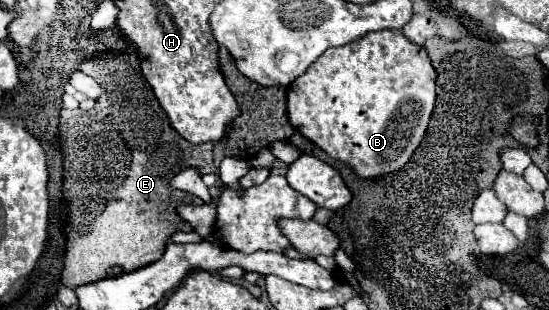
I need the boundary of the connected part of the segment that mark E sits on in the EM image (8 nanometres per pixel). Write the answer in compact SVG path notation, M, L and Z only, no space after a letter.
M117 27L99 31L91 29L87 37L87 59L81 63L81 69L70 76L64 89L62 107L55 107L57 103L39 101L39 123L27 123L27 129L39 137L47 157L63 157L63 195L67 201L69 225L61 283L75 289L77 285L135 271L161 259L173 233L191 231L191 225L177 215L177 205L203 203L195 195L183 193L179 189L169 189L169 177L175 177L185 167L195 167L201 175L217 173L217 169L211 157L213 143L193 145L181 139L179 133L171 127L151 85L141 73L137 47L129 43L129 39L123 37Z

